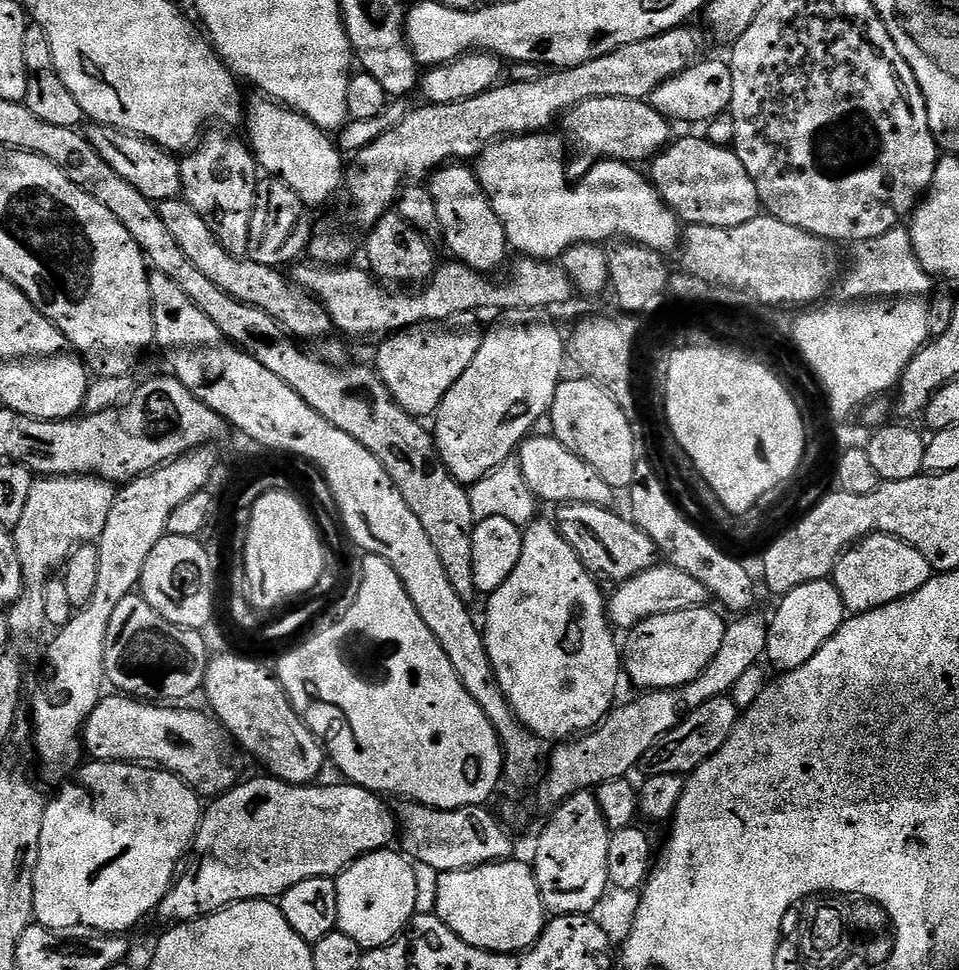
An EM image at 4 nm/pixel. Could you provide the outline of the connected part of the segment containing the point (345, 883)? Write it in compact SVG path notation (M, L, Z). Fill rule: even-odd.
M392 851L367 852L335 877L338 890L337 929L342 934L350 934L361 950L386 946L417 915L413 861L403 851Z

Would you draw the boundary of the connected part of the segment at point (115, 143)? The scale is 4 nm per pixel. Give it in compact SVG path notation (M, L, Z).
M92 124L86 135L90 146L134 186L144 197L153 202L174 200L181 195L180 160L165 148L159 148L154 142L144 140L140 136L131 136L129 132L120 132L116 128L107 128L104 124Z

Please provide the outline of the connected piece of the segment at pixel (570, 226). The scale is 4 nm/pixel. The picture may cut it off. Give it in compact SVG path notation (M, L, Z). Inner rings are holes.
M552 134L509 136L495 144L489 144L488 147L480 153L474 164L474 171L478 179L480 179L482 190L486 193L486 195L488 195L488 200L492 203L494 214L498 214L498 218L506 230L509 245L511 245L515 251L517 248L517 250L520 251L517 253L519 253L521 257L531 258L533 260L551 260L556 262L559 261L561 256L563 256L564 251L566 251L567 248L573 248L575 244L603 245L605 243L604 240L612 242L617 238L623 238L625 241L641 244L642 246L646 246L650 250L654 250L655 252L661 254L669 254L668 252L672 251L675 253L677 251L678 245L682 240L681 221L678 219L676 213L664 203L663 198L656 193L656 187L652 185L651 179L649 179L645 173L643 176L643 174L636 169L639 167L633 166L631 163L622 160L600 160L599 163L595 165L594 170L587 172L579 183L577 183L580 184L577 188L571 188L571 186L568 185L568 183L570 183L570 177L566 171L566 155L564 156L562 144L556 137L548 135Z

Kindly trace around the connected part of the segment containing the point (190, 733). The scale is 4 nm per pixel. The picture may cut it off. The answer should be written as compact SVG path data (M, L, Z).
M127 694L105 695L86 718L82 748L93 761L105 764L143 762L173 772L197 794L215 798L236 787L236 764L232 761L233 741L219 720L207 711L195 712L188 706L161 706L141 702Z

